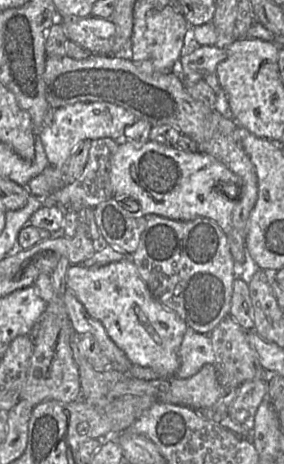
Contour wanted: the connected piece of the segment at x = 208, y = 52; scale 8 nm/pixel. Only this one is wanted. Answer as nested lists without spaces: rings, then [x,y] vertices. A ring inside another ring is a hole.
[[[215,45],[190,47],[180,58],[181,79],[198,81],[216,72],[217,65],[227,57],[226,48]]]

